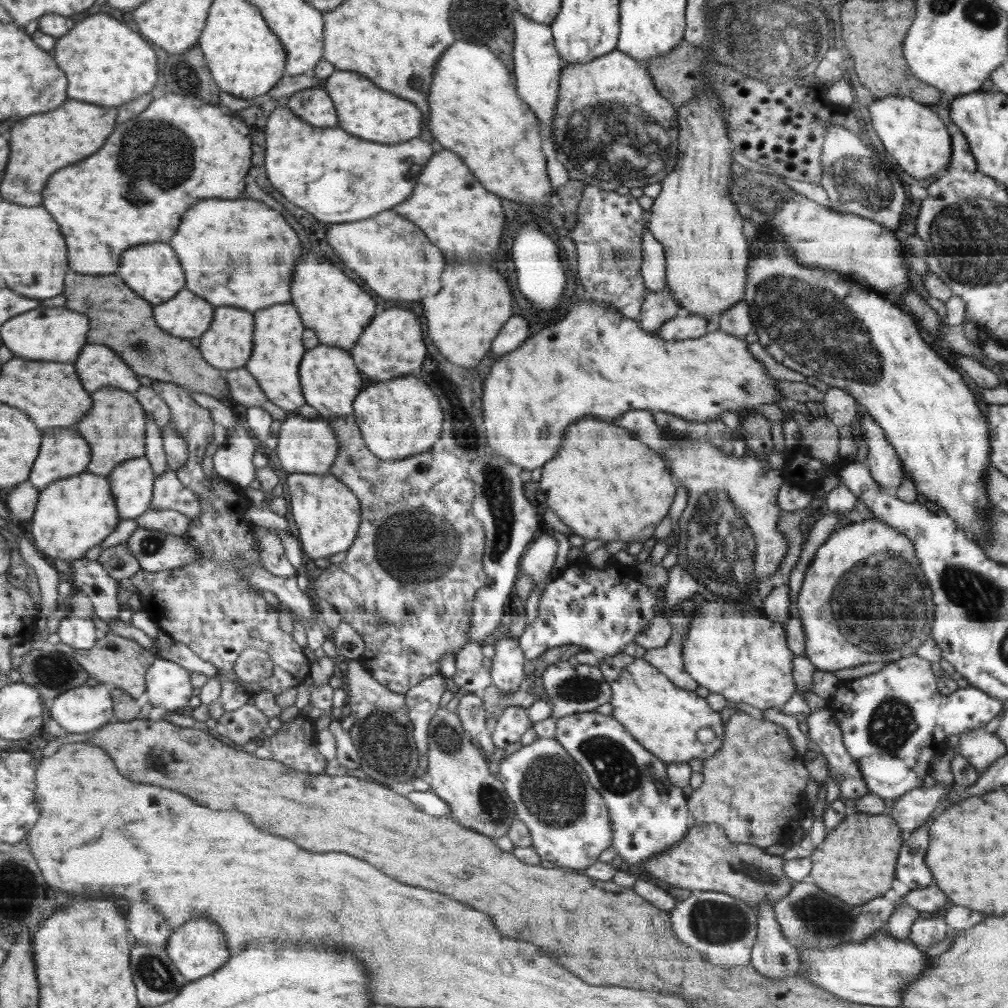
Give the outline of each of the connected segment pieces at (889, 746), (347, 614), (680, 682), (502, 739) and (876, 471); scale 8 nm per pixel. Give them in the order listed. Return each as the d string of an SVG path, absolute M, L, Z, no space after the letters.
M911 654L899 661L886 663L879 672L849 681L840 680L834 696L828 700L827 706L833 711L843 731L844 747L860 769L866 772L865 777L868 787L872 788L872 795L896 800L913 789L922 787L932 758L938 754L942 757L946 752L946 736L959 736L967 730L979 728L1002 712L1002 702L979 687L968 685L948 696L940 694L935 669L930 661Z
M353 415L327 421L330 422L332 430L335 431L336 438L339 441L339 454L331 466L330 473L346 483L351 490L356 490L356 494L360 494L360 498L364 498L364 526L359 526L360 538L356 537L351 549L345 552L347 556L344 562L323 569L321 574L317 575L315 580L312 581L314 594L317 594L319 600L327 600L332 604L340 614L341 620L349 624L362 637L365 642L365 649L357 660L363 663L366 669L385 687L405 695L405 692L408 692L412 686L416 686L421 680L428 678L431 674L440 672L440 664L442 664L444 657L450 653L460 652L463 646L470 642L474 596L478 596L476 592L479 592L482 586L486 584L486 574L483 571L485 532L482 522L472 512L472 505L475 502L474 483L471 481L468 472L466 472L466 468L462 466L462 462L452 452L434 452L433 447L432 450L402 460L388 461L381 459L368 448Z
M683 639L669 640L662 648L647 650L642 656L649 663L662 671L676 686L688 691L695 691L699 683L688 674L683 661Z
M518 706L506 707L499 716L494 732L491 733L491 739L497 748L506 748L508 744L515 743L526 730L532 728L526 714L526 708L518 708Z
M867 413L860 416L861 438L866 441L868 468L872 478L884 489L897 489L904 480L902 461L885 437L880 425Z

